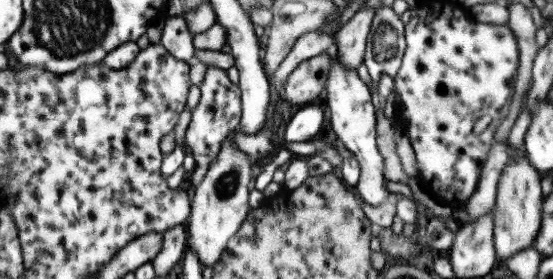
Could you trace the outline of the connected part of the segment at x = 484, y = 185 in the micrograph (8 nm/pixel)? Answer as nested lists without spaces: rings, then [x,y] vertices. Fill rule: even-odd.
[[[493,142],[489,150],[474,194],[465,203],[465,211],[468,211],[471,222],[477,221],[494,209],[497,184],[504,165],[509,161],[507,148],[507,143]]]

